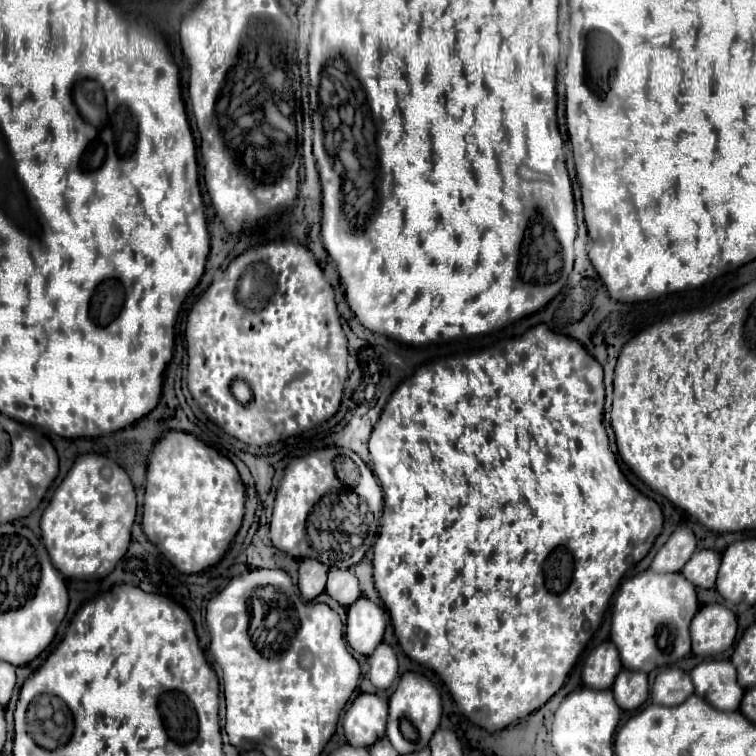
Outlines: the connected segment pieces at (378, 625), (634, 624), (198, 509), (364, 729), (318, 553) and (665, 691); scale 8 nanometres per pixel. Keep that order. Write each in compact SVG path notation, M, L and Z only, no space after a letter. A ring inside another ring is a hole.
M357 599L347 611L347 643L353 651L361 655L371 655L381 643L385 631L385 611L383 607L371 603L369 599Z
M647 569L641 575L625 579L615 593L611 621L611 639L619 649L623 667L629 671L651 671L659 665L671 665L683 659L691 651L689 623L697 611L699 601L695 595L695 587L687 579L683 579L681 573L653 573L651 569Z
M169 431L149 455L143 533L177 571L193 575L221 561L245 515L245 487L235 465L189 433Z
M361 693L343 717L343 729L349 745L371 747L377 739L385 737L387 707L387 699Z
M327 447L293 459L279 483L271 543L297 559L317 559L327 567L349 569L373 545L383 513L383 489L373 471L351 449Z
M677 667L665 669L657 675L651 691L651 701L657 705L673 707L683 703L689 695L693 695L693 683L689 675Z

